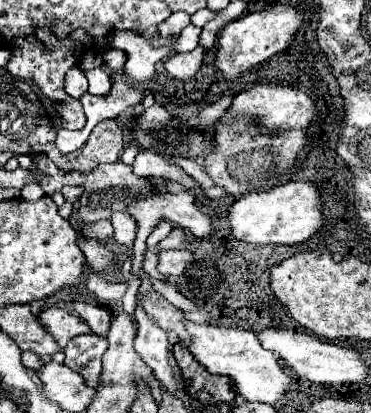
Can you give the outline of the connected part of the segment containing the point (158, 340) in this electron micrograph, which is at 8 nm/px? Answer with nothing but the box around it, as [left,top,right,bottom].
[134,305,178,395]

